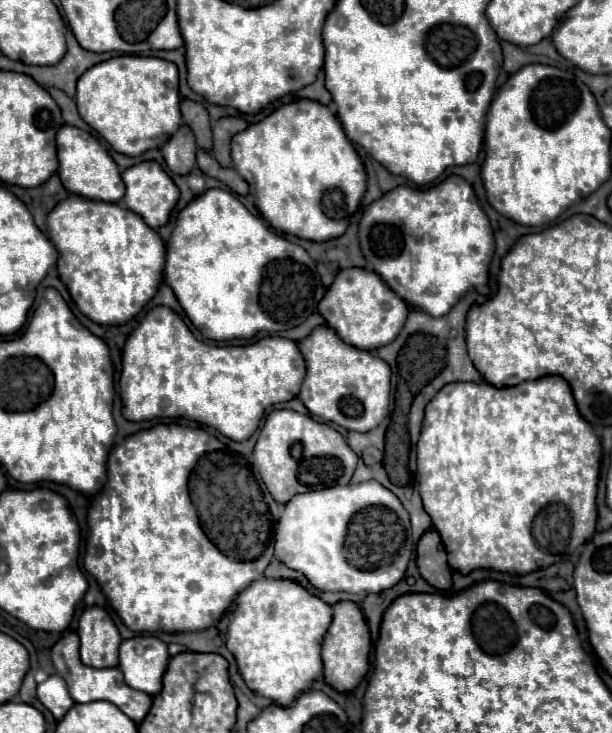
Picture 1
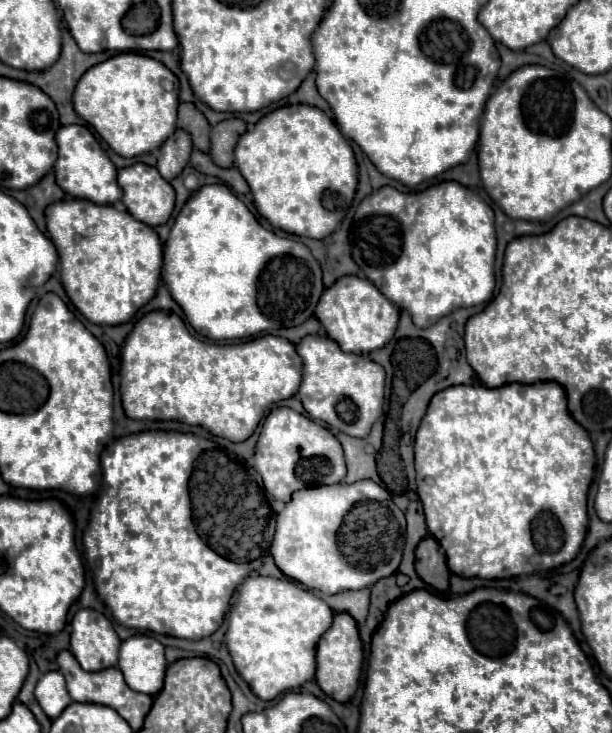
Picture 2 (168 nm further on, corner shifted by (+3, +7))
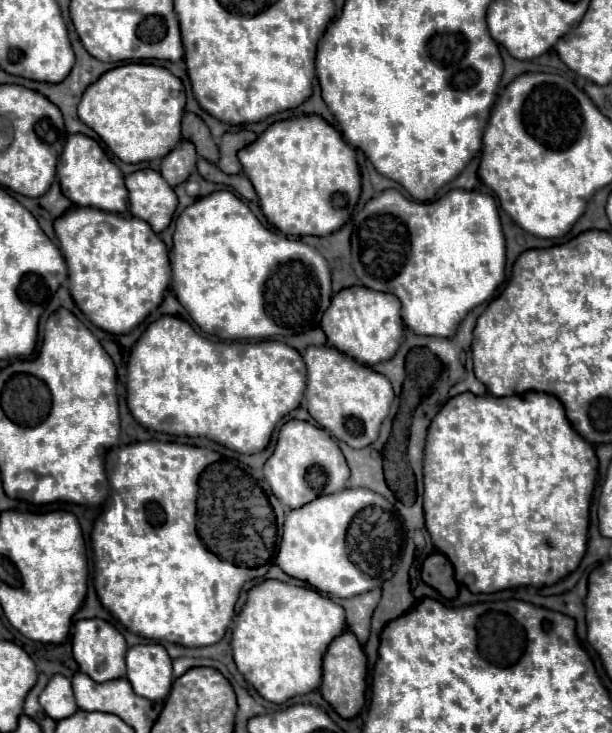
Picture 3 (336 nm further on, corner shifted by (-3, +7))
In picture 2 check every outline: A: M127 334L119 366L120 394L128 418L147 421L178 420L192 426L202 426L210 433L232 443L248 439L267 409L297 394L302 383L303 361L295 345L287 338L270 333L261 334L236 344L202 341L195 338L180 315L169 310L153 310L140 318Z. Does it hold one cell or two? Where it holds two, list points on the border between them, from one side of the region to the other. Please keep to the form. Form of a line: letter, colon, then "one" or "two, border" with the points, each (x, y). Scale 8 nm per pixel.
A: one

